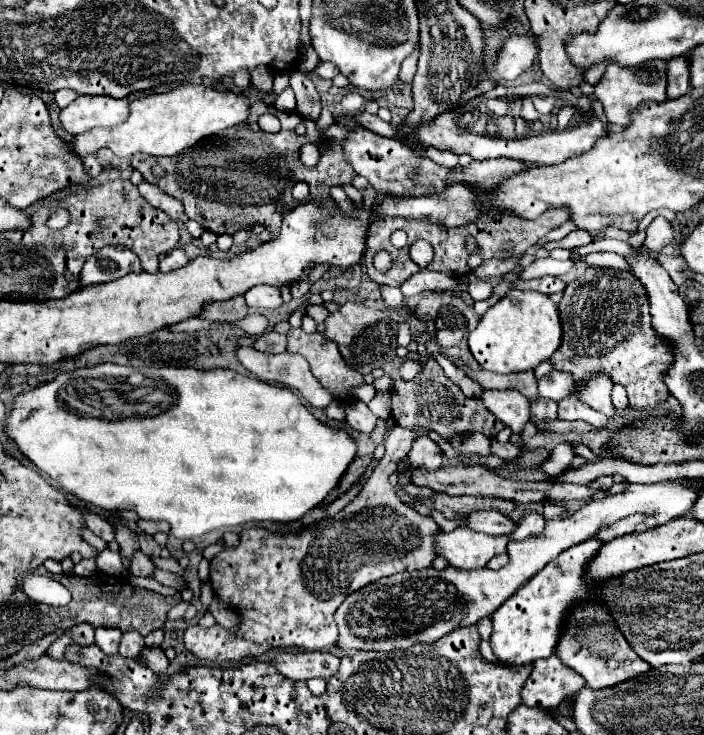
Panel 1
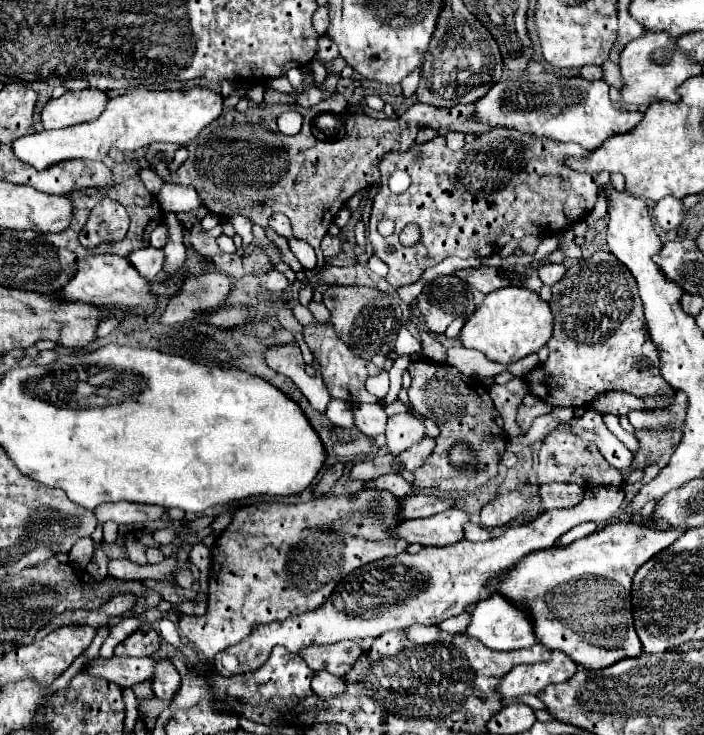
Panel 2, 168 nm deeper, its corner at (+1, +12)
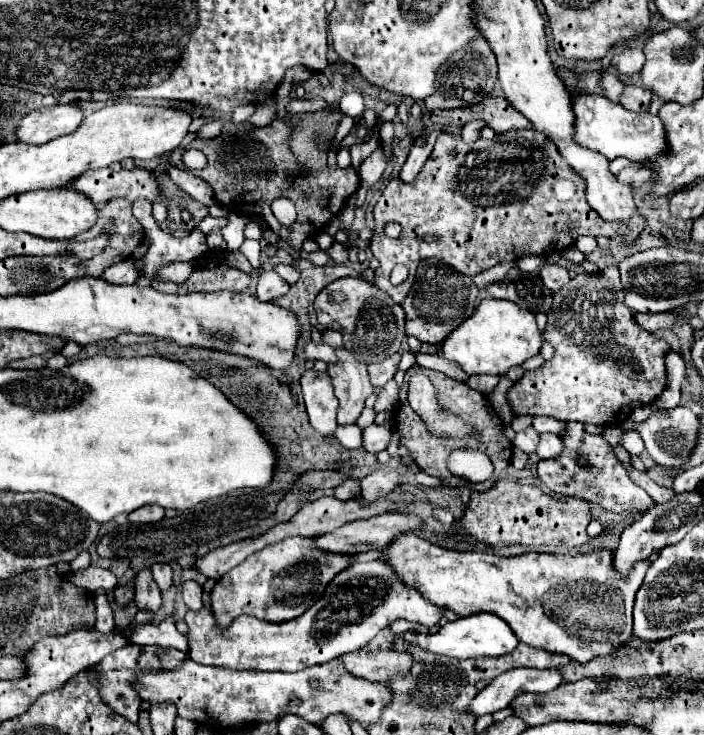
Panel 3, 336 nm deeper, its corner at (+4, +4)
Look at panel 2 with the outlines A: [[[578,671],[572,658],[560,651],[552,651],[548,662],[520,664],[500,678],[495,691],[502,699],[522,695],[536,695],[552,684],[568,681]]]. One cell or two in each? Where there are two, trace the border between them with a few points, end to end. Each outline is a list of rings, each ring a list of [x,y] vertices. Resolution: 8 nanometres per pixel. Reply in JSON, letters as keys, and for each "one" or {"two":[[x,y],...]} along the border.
{"A":"one"}

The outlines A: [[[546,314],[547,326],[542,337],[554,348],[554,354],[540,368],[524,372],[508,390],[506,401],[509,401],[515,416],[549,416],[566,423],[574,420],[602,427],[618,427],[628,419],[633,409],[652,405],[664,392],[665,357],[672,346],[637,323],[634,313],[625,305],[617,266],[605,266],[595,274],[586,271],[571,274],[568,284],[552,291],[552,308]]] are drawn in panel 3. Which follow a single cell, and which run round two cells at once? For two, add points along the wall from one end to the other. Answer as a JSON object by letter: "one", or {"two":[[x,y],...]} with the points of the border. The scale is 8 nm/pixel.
{"A":"one"}

